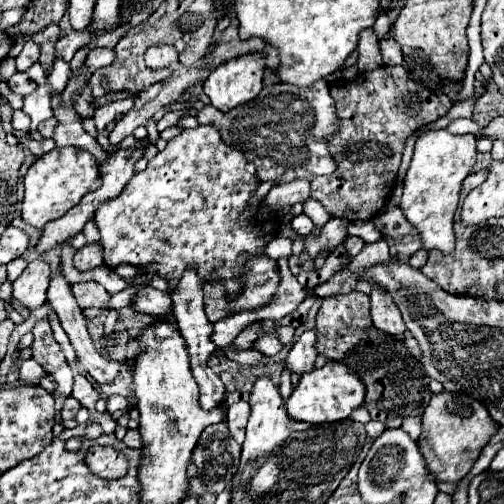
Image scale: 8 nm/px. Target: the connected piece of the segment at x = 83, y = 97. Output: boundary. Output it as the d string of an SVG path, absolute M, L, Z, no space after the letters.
M87 88L81 94L75 96L75 110L77 110L79 116L91 116L93 114L95 108L91 106L91 100L93 100L93 96L91 96L91 92Z

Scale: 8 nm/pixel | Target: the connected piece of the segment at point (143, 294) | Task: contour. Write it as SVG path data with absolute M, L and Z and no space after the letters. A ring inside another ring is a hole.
M141 286L131 304L131 308L135 312L143 312L143 314L151 314L151 316L165 316L171 310L171 306L173 304L171 304L169 294L155 290L153 286Z

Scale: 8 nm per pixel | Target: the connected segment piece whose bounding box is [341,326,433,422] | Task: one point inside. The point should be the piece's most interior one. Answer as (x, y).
(396, 384)

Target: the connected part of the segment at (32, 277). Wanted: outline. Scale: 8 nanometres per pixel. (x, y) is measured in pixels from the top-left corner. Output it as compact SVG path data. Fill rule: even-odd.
M43 258L33 260L23 270L23 274L13 282L13 298L19 300L29 310L39 308L47 298L49 276L51 276L49 264Z

